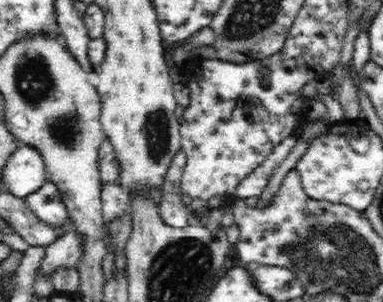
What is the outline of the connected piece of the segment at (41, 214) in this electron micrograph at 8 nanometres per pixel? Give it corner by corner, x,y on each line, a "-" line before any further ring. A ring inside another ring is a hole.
51,178
44,182
39,191
25,196
23,200
37,219
49,223
51,227
64,226
69,211
67,211
67,205
63,203
59,188
51,181

